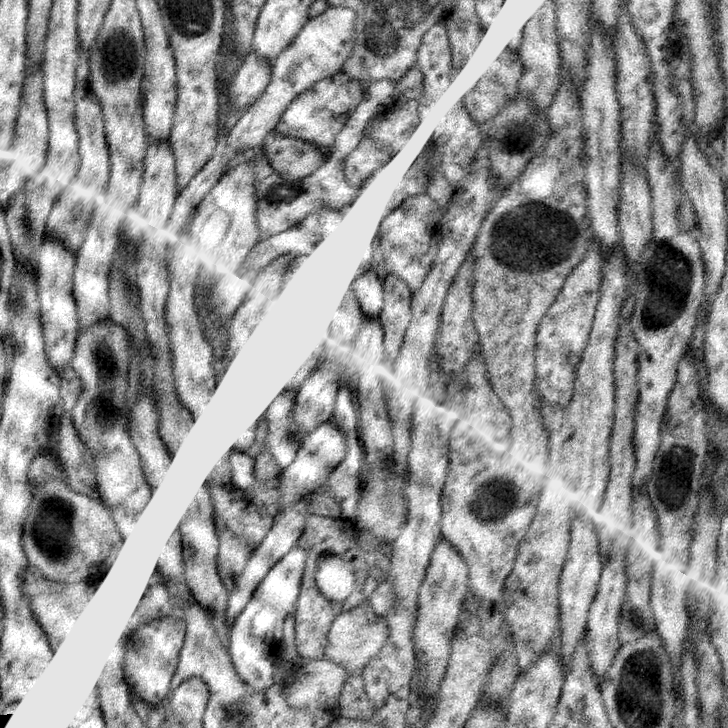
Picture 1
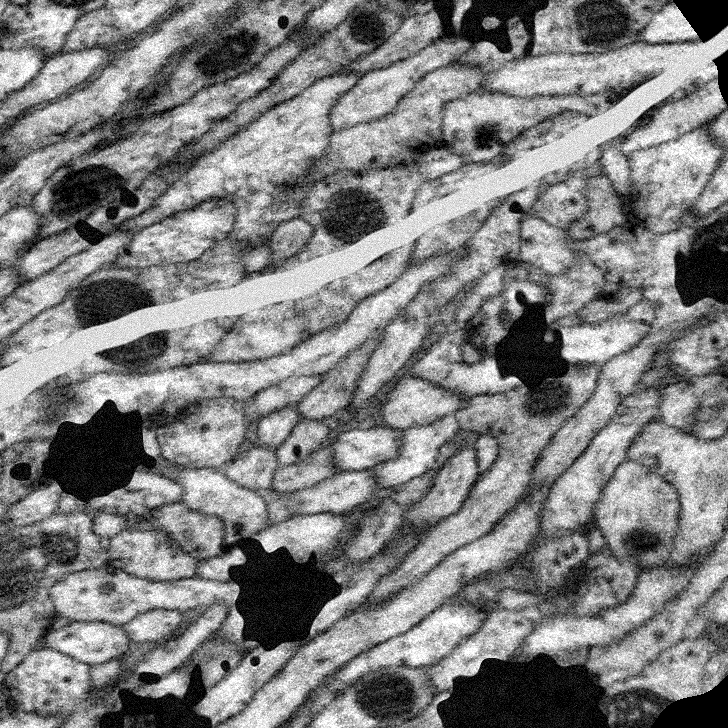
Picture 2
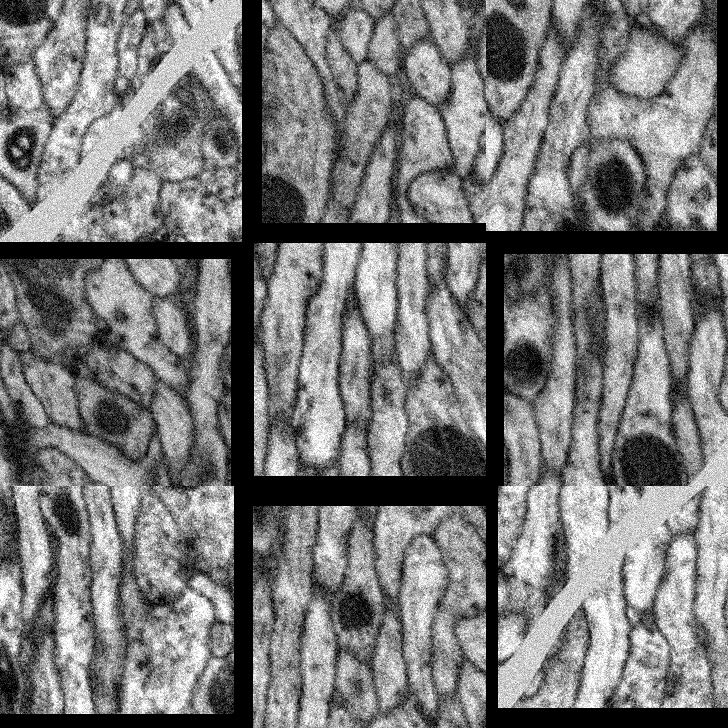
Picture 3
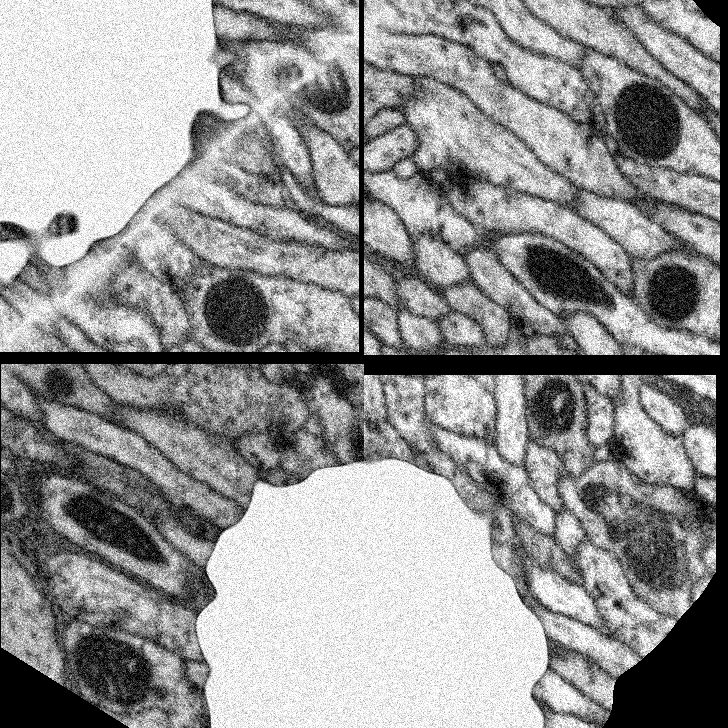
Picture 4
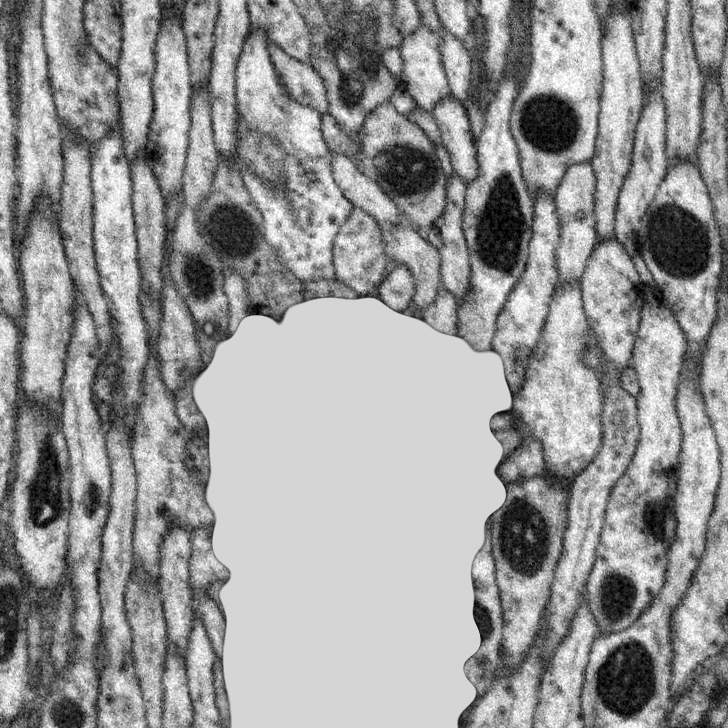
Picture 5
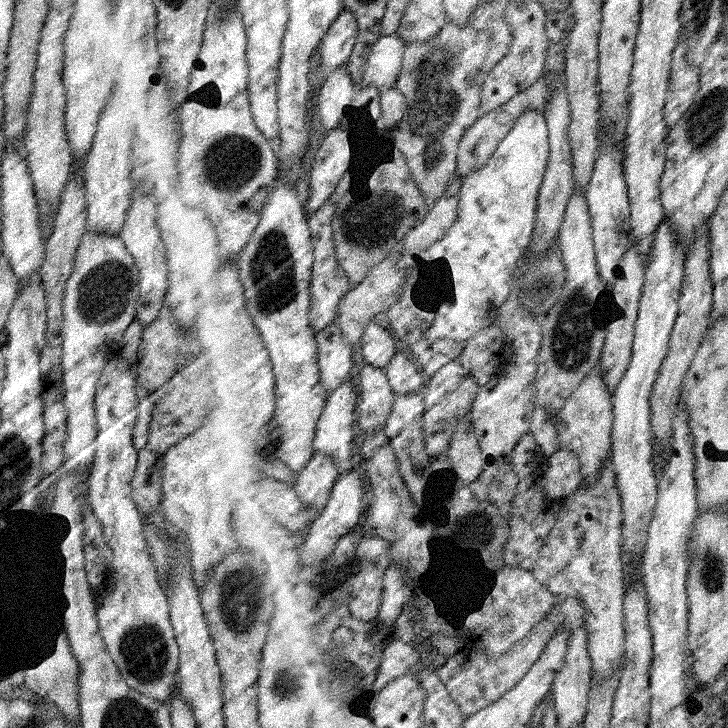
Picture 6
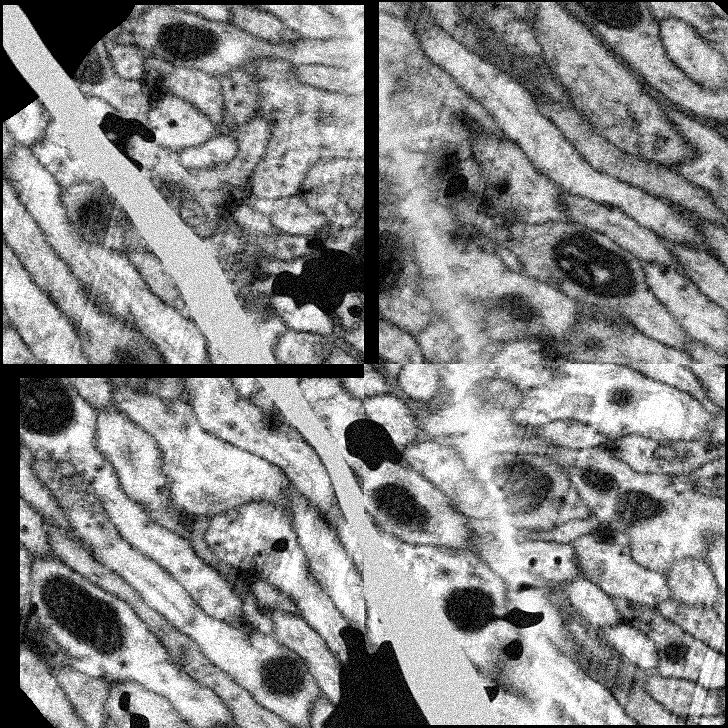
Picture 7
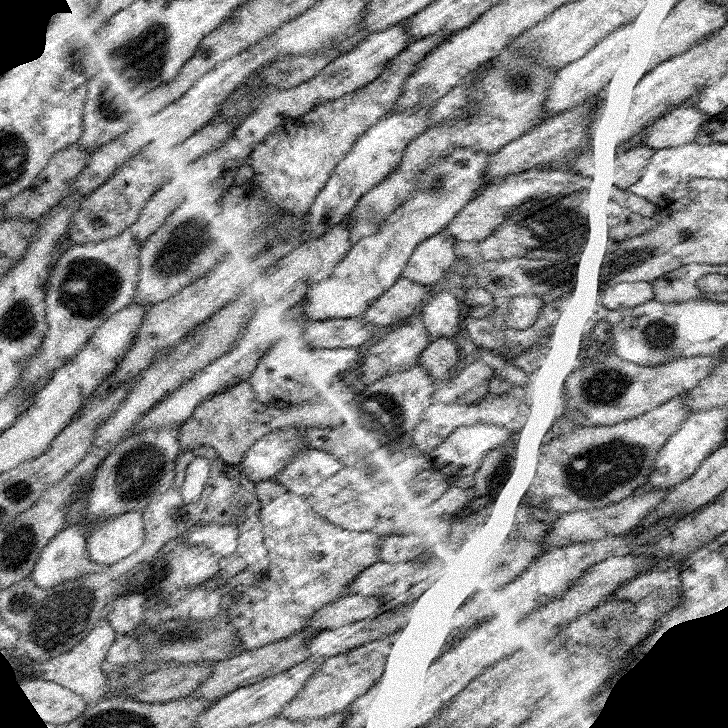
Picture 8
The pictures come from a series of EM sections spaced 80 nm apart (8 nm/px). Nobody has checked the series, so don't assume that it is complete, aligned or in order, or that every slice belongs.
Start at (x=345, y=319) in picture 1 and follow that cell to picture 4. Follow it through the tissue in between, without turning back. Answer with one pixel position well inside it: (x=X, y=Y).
(x=415, y=298)

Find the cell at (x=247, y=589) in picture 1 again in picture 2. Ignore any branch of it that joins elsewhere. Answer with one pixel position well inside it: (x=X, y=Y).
(x=443, y=363)

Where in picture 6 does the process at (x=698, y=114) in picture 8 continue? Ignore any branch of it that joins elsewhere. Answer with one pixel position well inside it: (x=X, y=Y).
(x=336, y=100)

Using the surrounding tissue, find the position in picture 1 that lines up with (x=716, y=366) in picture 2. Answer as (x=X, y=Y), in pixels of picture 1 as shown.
(x=173, y=703)

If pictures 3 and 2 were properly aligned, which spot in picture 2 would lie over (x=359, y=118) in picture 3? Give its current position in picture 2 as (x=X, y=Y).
(x=345, y=365)

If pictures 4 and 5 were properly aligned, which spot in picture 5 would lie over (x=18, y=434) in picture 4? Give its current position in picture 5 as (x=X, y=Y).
(x=72, y=604)

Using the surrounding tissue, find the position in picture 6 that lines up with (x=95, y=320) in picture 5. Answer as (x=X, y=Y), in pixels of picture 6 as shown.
(x=673, y=385)

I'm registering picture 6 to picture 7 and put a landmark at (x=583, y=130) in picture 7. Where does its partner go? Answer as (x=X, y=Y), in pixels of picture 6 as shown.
(x=668, y=433)

